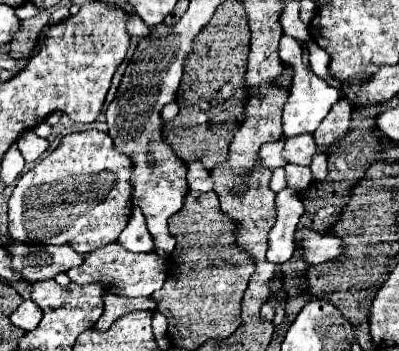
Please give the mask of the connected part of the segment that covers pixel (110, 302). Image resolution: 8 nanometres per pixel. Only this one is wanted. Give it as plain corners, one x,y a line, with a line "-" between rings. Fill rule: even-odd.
106,293
104,295
104,315
96,323
96,329
100,329
100,331
110,329
110,325
128,311
136,311
136,309
154,311
154,307
156,307
156,303
150,297
132,299
132,297
116,297
112,293

